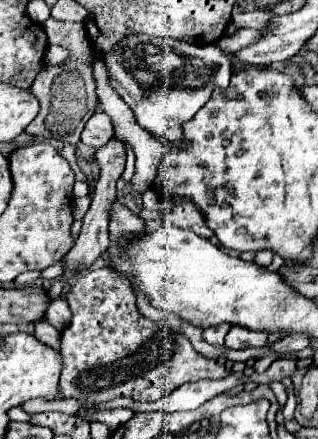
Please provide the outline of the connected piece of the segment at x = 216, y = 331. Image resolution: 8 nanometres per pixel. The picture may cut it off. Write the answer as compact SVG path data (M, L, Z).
M212 325L212 327L206 327L204 329L204 339L210 343L210 345L224 345L224 337L228 333L230 325Z

